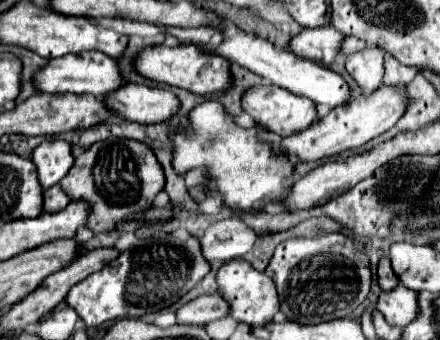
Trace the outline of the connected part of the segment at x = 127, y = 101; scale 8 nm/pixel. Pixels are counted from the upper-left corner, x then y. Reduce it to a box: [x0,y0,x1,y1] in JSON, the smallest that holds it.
[106,84,180,124]

